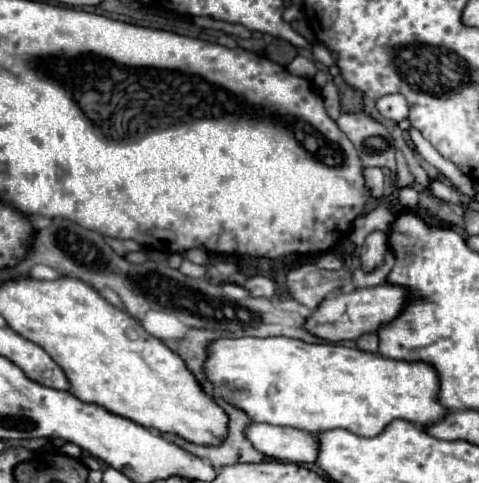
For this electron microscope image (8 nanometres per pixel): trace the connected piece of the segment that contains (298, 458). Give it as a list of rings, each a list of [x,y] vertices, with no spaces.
[[[252,424],[246,428],[246,436],[260,452],[276,460],[296,464],[314,464],[318,460],[318,434],[272,424]]]

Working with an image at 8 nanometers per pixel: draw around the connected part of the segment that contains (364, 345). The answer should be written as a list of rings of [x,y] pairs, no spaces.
[[[364,334],[356,340],[358,348],[366,350],[366,352],[376,352],[378,350],[378,336],[376,334]]]

